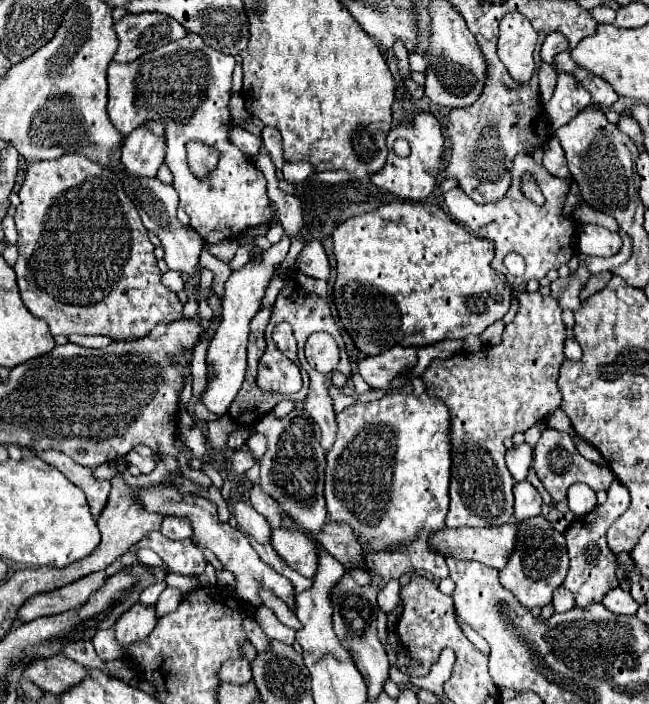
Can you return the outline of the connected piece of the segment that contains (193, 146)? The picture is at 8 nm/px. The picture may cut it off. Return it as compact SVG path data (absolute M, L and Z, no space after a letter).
M198 141L188 143L188 165L194 171L194 175L204 177L208 171L216 167L216 163L218 163L218 153L212 147L202 145Z

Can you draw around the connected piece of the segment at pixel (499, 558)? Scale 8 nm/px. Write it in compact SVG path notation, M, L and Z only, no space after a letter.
M510 521L506 525L486 529L472 529L472 527L442 529L436 535L432 535L432 547L436 547L436 551L442 555L452 555L456 559L474 559L488 567L502 569L504 563L508 561L508 555L512 553L512 547L516 547L516 523Z

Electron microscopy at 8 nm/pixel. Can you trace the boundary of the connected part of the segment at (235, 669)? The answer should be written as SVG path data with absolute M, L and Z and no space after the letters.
M238 659L238 661L230 661L230 663L224 663L222 669L220 669L220 679L224 683L246 683L252 679L252 673L250 673L250 663L246 659Z

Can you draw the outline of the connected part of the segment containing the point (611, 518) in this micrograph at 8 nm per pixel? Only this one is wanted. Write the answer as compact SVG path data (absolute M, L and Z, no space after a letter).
M614 481L608 489L608 501L604 505L596 505L594 511L590 511L588 515L576 517L572 525L566 529L564 537L566 537L566 551L570 557L570 569L562 585L568 587L568 591L572 591L576 599L576 607L600 603L610 589L618 587L616 555L606 545L606 529L628 509L628 503L630 503L630 495L626 487Z

